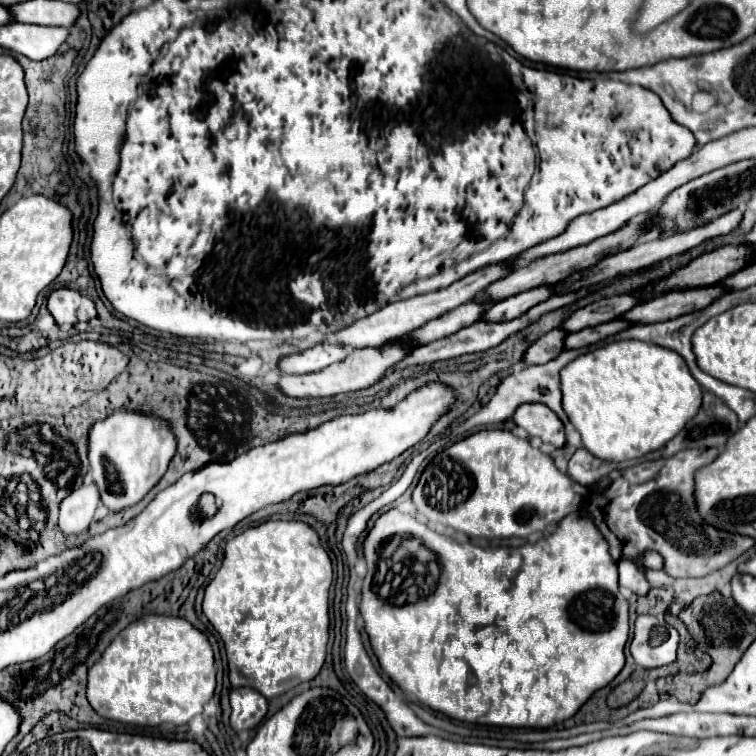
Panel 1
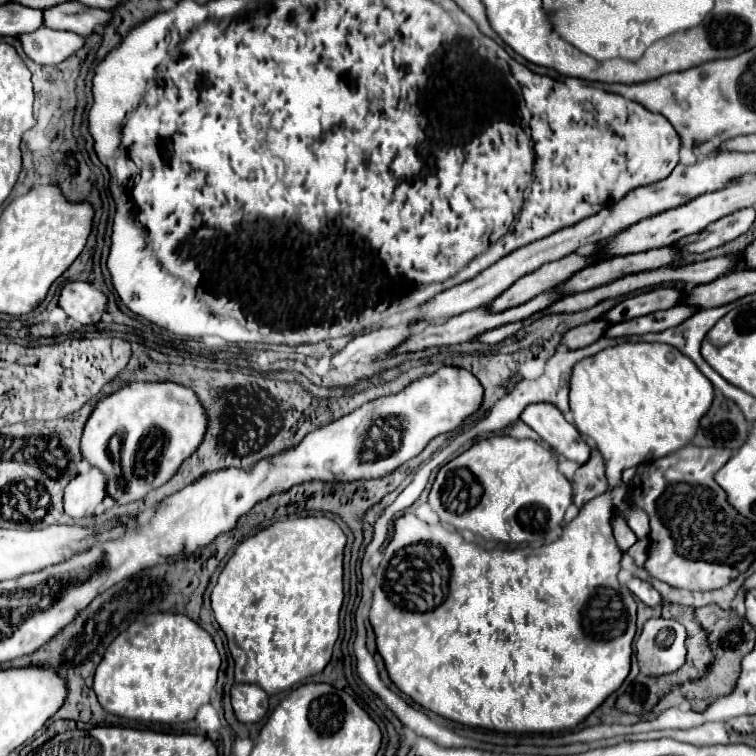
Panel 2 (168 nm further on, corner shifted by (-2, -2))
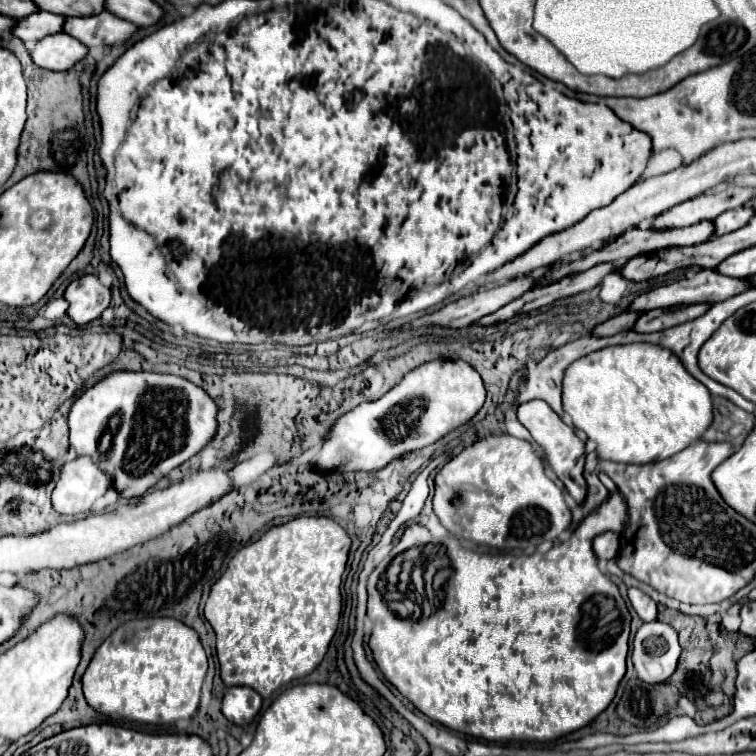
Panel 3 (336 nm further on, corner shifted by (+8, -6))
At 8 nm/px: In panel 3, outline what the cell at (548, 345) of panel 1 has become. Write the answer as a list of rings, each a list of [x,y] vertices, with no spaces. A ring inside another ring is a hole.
[[[624,312],[624,314],[618,314],[618,316],[606,320],[604,324],[596,326],[594,334],[596,336],[612,336],[612,334],[618,334],[618,332],[626,332],[626,330],[630,330],[636,324],[640,314],[642,312]]]

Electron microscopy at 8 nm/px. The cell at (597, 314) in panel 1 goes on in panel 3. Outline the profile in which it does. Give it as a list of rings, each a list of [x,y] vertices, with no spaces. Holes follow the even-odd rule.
[[[700,270],[694,278],[684,278],[684,280],[678,280],[674,284],[668,284],[668,286],[660,286],[660,288],[654,288],[646,294],[640,294],[630,310],[640,310],[640,312],[648,312],[648,310],[654,310],[654,308],[672,308],[672,306],[680,306],[680,304],[696,304],[696,302],[708,302],[708,304],[714,304],[714,302],[722,302],[722,300],[728,300],[736,294],[742,294],[746,290],[750,290],[752,284],[748,278],[730,278],[730,276],[722,276],[720,272],[716,270]]]

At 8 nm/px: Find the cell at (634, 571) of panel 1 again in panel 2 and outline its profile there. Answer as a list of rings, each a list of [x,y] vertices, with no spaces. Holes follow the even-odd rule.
[[[632,576],[630,580],[628,580],[628,590],[632,592],[632,594],[636,594],[646,606],[658,606],[660,604],[660,594],[658,594],[658,590],[654,590],[648,582],[644,582],[644,580],[640,580],[640,578],[636,578],[636,576]]]

